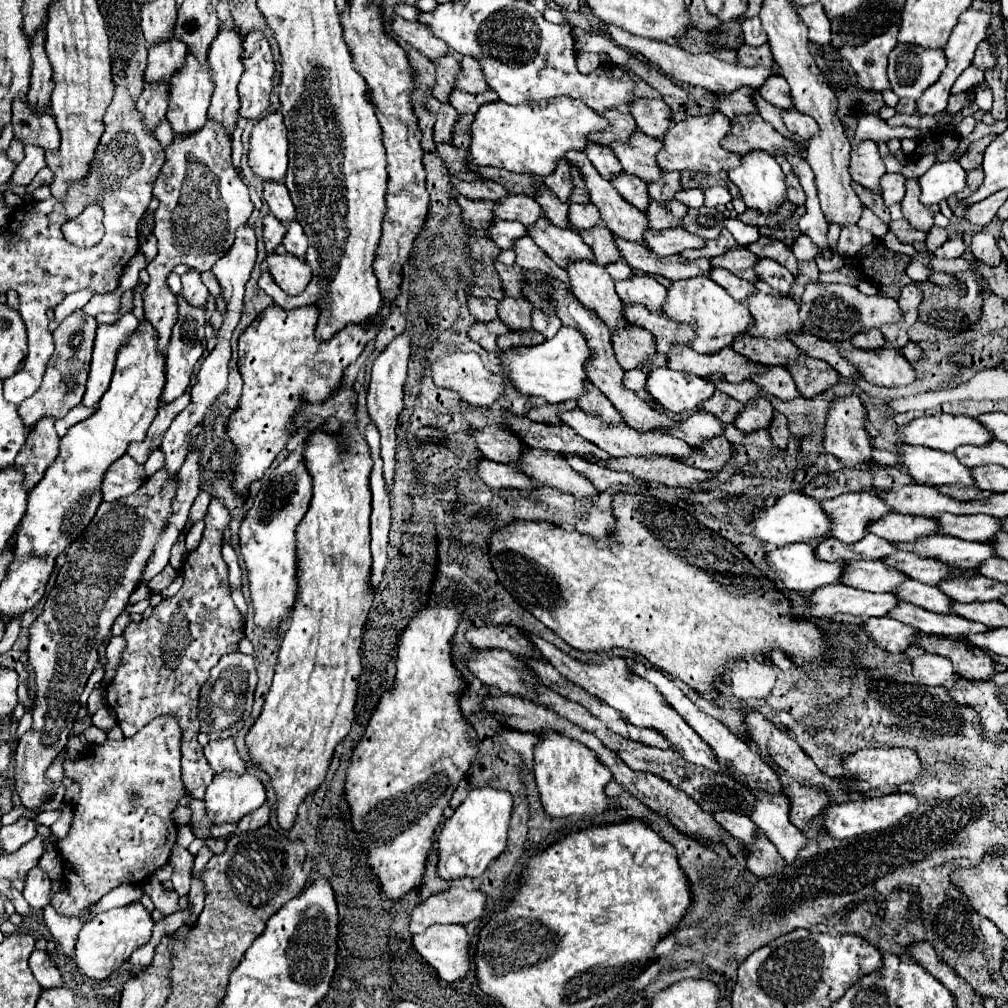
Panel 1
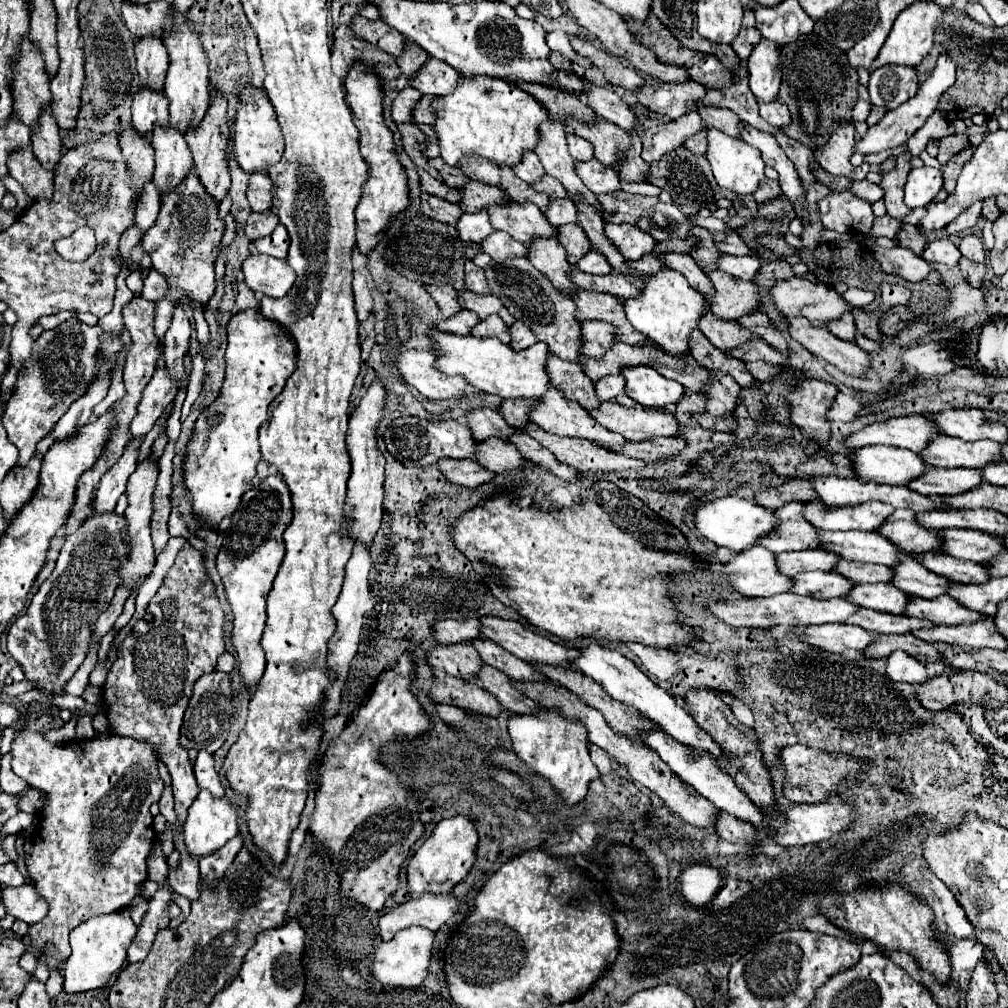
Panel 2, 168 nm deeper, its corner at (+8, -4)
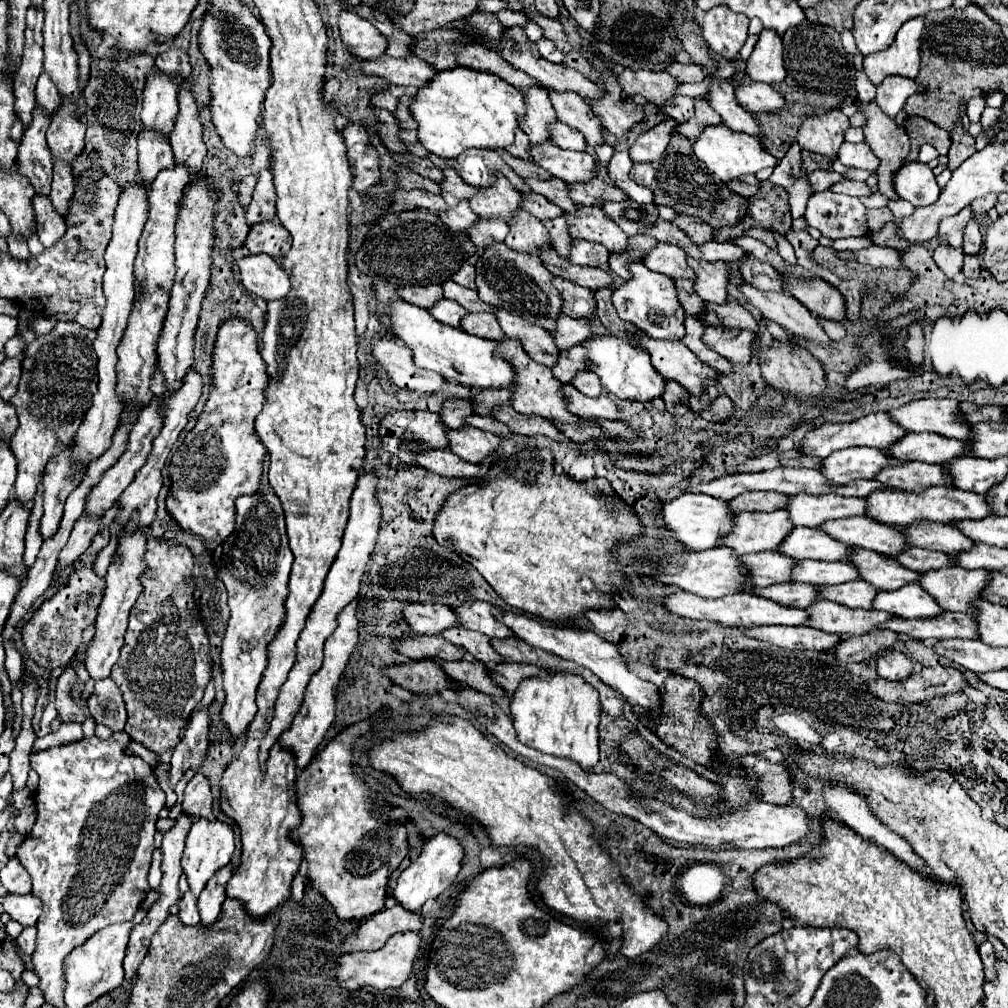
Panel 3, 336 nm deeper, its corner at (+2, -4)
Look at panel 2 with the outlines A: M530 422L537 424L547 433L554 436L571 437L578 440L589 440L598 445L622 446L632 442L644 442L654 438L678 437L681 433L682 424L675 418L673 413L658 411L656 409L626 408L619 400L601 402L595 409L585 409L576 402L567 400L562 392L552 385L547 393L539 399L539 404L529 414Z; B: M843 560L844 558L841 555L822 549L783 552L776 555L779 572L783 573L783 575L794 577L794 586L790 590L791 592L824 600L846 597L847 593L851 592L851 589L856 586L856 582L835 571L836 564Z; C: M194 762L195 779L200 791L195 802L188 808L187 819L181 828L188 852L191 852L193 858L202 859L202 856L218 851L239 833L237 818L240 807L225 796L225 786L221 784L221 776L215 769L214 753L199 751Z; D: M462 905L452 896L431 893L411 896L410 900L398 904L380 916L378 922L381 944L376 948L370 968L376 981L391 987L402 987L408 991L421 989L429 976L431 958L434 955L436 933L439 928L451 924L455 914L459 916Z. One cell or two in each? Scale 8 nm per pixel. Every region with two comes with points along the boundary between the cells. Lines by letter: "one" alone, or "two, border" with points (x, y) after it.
A: two, border (588, 409), (587, 412), (608, 430), (616, 431), (630, 440)
B: two, border (833, 569), (800, 571), (793, 576)
C: two, border (200, 789), (205, 788), (216, 797), (224, 795)
D: two, border (435, 933), (427, 927), (411, 925), (403, 928), (391, 939), (382, 941)

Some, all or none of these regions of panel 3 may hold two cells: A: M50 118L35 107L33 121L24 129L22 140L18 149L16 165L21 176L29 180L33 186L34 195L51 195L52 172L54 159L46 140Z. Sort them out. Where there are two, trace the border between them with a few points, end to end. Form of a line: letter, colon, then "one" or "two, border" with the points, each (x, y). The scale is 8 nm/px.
A: one

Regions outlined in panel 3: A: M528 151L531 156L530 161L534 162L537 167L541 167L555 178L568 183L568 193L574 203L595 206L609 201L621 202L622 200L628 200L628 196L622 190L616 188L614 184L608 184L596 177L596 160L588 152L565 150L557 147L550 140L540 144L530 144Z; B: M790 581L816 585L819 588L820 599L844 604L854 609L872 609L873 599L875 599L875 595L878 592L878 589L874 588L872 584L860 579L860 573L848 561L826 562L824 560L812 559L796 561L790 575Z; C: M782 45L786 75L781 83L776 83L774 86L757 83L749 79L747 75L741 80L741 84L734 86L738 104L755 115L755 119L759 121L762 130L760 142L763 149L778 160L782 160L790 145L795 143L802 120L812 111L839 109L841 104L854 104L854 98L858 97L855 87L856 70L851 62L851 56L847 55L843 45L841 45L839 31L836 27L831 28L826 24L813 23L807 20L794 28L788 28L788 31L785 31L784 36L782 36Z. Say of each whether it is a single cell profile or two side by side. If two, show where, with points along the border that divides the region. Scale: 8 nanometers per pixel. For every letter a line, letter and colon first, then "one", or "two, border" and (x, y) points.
A: two, border (596, 177), (585, 182), (571, 182), (568, 184)
B: two, border (859, 579), (851, 579), (843, 583), (824, 584), (819, 588)
C: two, border (773, 86), (783, 98), (783, 105), (771, 112), (762, 112), (755, 115)

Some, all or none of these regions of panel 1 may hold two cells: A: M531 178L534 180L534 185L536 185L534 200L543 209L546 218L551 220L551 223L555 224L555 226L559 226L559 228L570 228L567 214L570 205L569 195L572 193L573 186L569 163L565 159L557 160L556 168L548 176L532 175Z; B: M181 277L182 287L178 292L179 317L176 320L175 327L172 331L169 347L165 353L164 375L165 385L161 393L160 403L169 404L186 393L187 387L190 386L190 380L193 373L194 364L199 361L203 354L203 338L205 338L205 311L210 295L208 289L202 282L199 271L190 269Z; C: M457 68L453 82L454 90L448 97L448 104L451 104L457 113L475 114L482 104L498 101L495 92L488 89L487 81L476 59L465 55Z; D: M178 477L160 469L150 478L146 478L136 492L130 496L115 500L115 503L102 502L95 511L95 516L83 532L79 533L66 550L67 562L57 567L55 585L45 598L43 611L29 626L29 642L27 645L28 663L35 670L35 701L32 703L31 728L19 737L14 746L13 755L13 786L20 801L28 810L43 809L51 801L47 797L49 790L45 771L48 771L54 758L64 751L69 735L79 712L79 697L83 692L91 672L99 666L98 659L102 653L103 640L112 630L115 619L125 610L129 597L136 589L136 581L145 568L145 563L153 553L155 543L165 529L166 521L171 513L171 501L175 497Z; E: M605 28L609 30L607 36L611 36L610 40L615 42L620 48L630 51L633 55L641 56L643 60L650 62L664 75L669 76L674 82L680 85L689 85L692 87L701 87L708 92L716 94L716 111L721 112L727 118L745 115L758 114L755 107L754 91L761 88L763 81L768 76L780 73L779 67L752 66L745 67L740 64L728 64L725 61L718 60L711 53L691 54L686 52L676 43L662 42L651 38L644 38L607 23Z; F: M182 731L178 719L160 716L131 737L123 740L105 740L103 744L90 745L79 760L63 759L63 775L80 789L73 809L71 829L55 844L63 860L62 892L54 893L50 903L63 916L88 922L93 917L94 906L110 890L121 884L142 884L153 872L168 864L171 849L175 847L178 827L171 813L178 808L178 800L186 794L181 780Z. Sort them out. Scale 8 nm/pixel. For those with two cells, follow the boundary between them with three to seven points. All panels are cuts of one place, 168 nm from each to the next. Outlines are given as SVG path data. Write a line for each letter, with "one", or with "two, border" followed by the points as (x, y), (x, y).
A: two, border (543, 177), (542, 181), (560, 199), (569, 203)
B: two, border (177, 296), (180, 295), (192, 306), (199, 307), (204, 311)
C: two, border (454, 89), (471, 93), (478, 93), (488, 89)
D: one
E: two, border (753, 91), (748, 86), (741, 86), (716, 95)
F: one

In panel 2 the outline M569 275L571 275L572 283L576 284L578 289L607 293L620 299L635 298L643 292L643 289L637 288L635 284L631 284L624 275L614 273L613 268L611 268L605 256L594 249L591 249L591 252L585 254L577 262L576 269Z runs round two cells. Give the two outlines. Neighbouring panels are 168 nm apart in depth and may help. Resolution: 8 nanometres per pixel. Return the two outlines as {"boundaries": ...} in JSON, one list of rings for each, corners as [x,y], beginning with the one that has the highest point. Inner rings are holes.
{"boundaries":[[[[591,249],[583,256],[576,264],[576,269],[587,274],[603,275],[614,273],[613,268],[607,262],[605,256],[599,253],[598,250]]],[[[575,269],[569,275],[571,275],[572,283],[576,284],[578,289],[607,293],[620,299],[635,298],[643,292],[643,289],[637,288],[635,284],[631,284],[624,275],[619,273],[603,276],[587,274]]]]}

